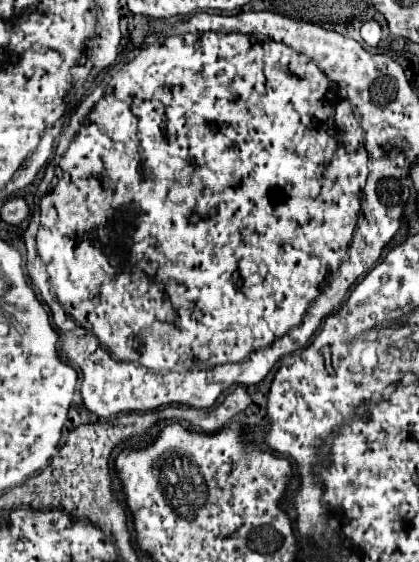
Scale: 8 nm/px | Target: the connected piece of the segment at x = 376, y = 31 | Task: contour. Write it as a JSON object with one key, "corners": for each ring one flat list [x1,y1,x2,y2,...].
{"corners":[[373,19,365,21,363,27,361,27,361,37,363,37,363,41,367,45,375,47,379,43,379,39,381,39,381,25,377,21,373,21]]}

